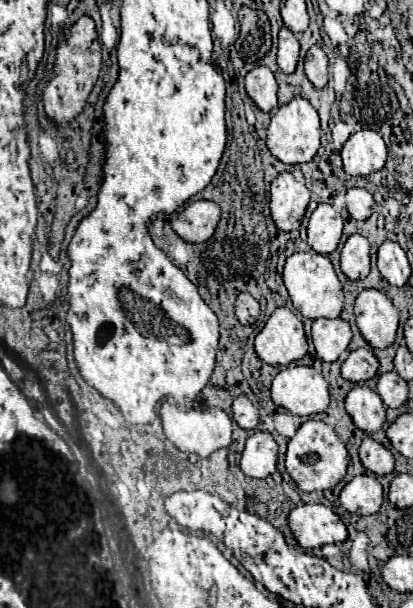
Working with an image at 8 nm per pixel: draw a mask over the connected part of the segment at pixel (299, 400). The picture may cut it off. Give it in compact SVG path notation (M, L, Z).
M288 365L272 381L272 401L292 415L322 413L328 403L328 383L312 367Z

